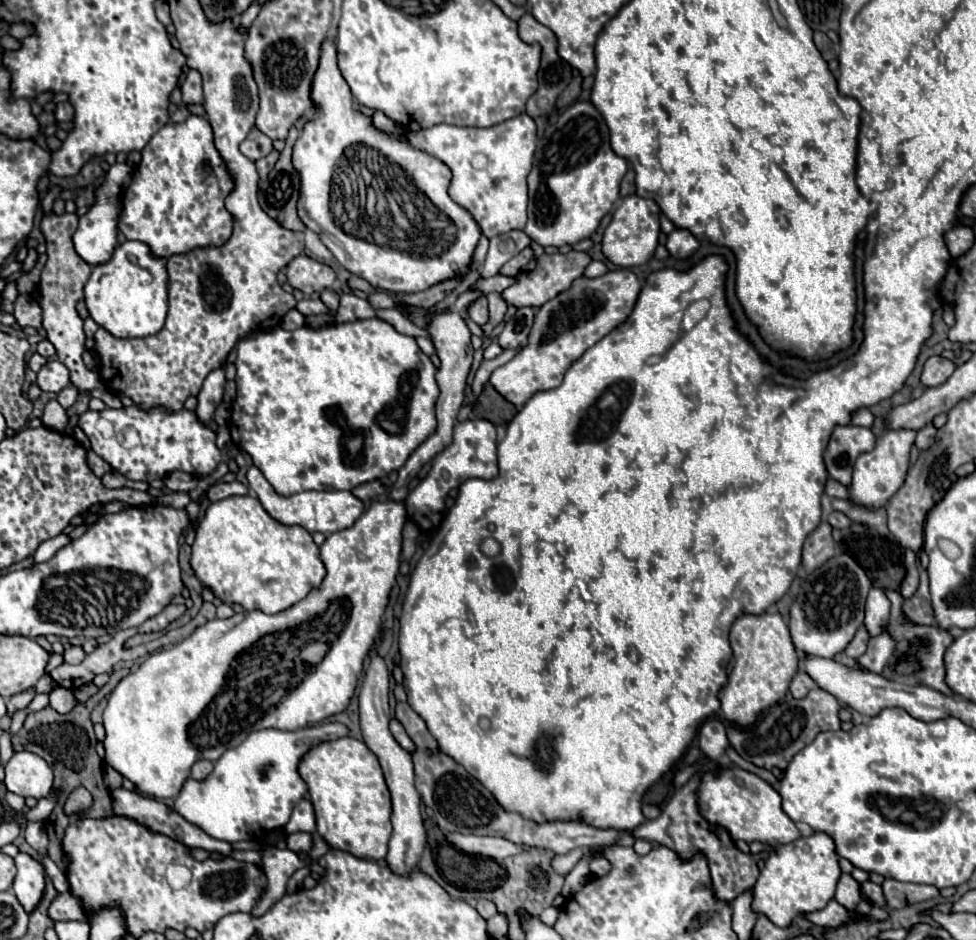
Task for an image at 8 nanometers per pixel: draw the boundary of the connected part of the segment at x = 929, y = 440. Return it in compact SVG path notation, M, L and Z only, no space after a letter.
M927 423L923 429L917 431L915 445L919 447L919 451L923 451L923 449L927 449L927 447L933 445L933 441L935 441L935 431L937 431L937 429L935 429L933 423Z

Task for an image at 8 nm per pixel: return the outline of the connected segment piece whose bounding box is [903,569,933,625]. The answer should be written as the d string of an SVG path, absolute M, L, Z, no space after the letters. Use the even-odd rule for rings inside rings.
M921 569L921 583L911 599L903 601L903 613L917 625L933 625L933 609L929 597L929 579L925 569Z

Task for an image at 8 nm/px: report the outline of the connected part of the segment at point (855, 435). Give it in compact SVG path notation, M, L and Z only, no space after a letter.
M837 425L831 435L829 449L825 449L825 465L831 479L849 485L855 459L875 447L875 437L867 427Z

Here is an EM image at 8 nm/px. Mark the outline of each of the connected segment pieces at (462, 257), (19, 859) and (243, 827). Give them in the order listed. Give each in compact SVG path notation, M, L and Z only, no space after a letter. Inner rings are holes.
M325 41L321 47L321 63L313 79L311 97L319 113L315 119L305 123L305 129L293 147L293 165L301 175L301 197L297 209L305 227L321 235L325 247L349 273L387 293L419 293L431 285L439 285L439 281L447 281L447 277L465 277L481 229L471 213L449 197L449 167L429 153L415 149L407 141L387 137L371 125L371 117L355 111L349 85L337 67L333 41ZM367 191L383 193L383 205L377 207L377 201L373 197L369 199ZM369 201L375 205L373 209L369 209Z
M19 853L15 857L15 865L17 875L13 881L13 891L23 909L27 913L33 913L45 895L45 869L41 861L33 859L27 853Z
M321 723L297 731L253 731L241 745L227 749L219 761L215 761L207 779L195 781L189 777L175 797L173 809L215 839L227 843L255 841L267 831L285 827L293 807L305 797L307 785L297 773L301 757L317 743L347 735L349 729L343 723Z

